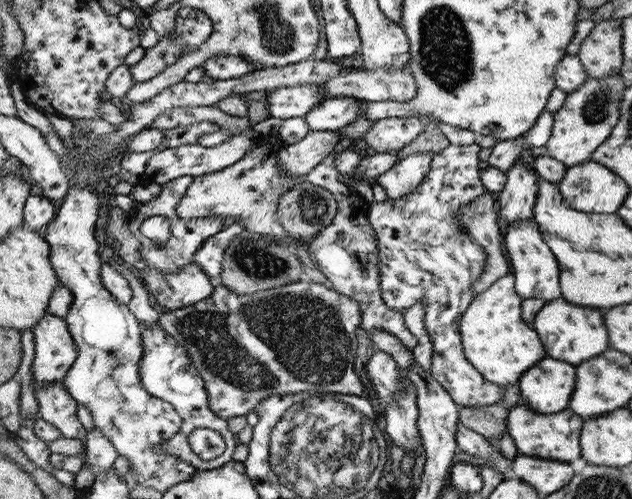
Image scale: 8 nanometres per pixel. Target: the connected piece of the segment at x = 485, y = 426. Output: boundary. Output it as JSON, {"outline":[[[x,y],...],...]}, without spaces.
{"outline":[[[501,403],[480,405],[479,407],[458,406],[458,421],[476,433],[480,433],[496,446],[499,438],[508,431],[508,414],[509,410]]]}

